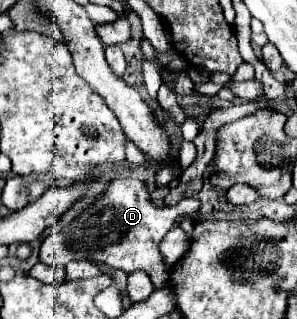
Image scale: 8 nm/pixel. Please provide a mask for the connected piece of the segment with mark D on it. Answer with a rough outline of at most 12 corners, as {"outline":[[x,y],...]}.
{"outline":[[112,178],[82,214],[44,238],[40,262],[144,270],[195,198],[158,208],[136,178]]}

